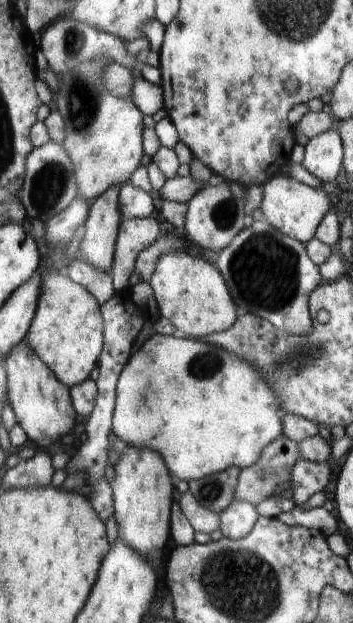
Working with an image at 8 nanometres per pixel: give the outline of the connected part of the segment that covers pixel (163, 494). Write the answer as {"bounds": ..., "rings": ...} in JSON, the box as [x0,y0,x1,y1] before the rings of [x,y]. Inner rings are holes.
{"bounds":[112,448,174,562],"rings":[[[130,448],[118,459],[115,469],[115,480],[112,482],[112,490],[116,503],[116,522],[118,532],[132,549],[135,550],[146,562],[158,560],[158,550],[164,549],[168,542],[168,530],[170,530],[170,506],[172,504],[172,492],[174,486],[170,482],[170,472],[163,458],[150,452],[150,450],[138,450]]]}

